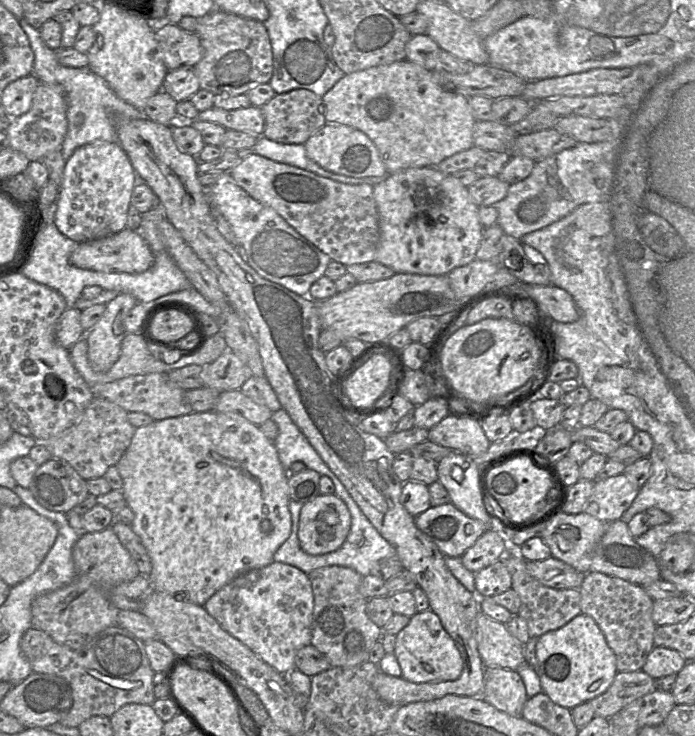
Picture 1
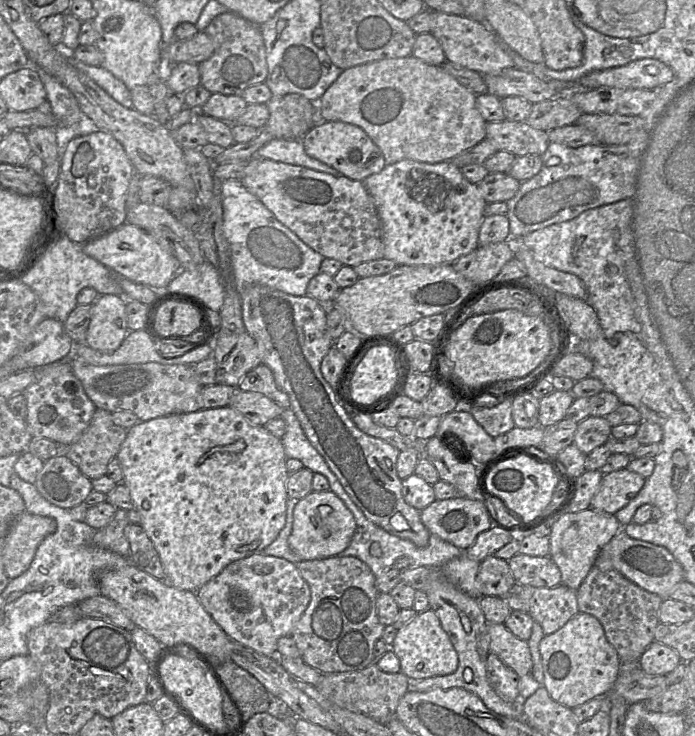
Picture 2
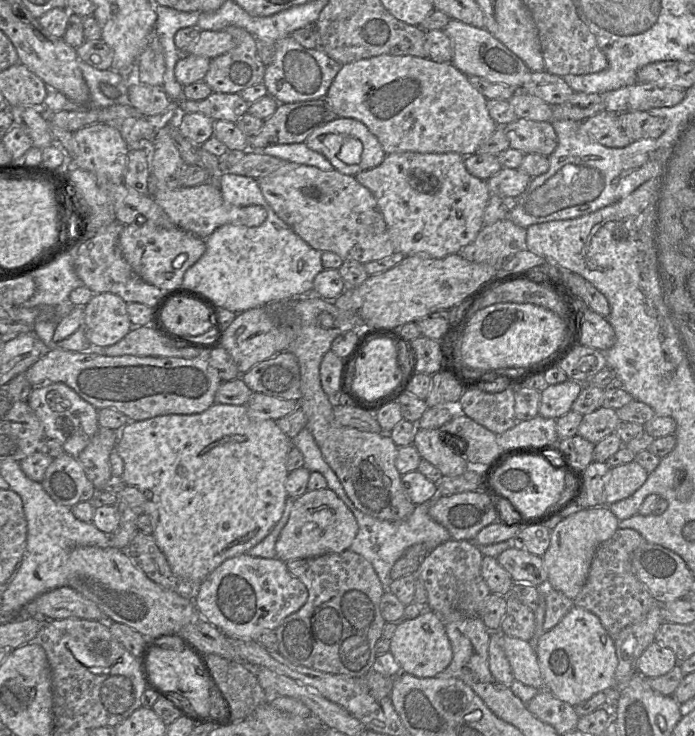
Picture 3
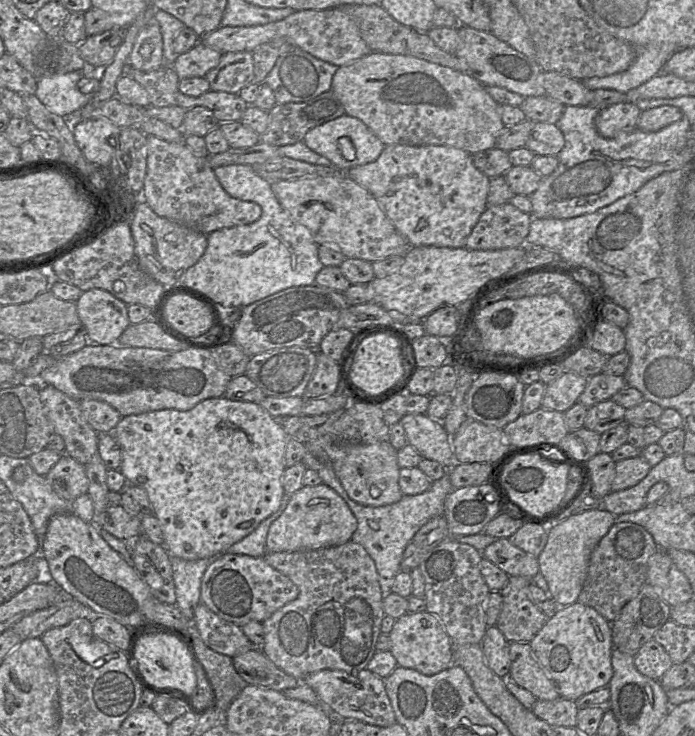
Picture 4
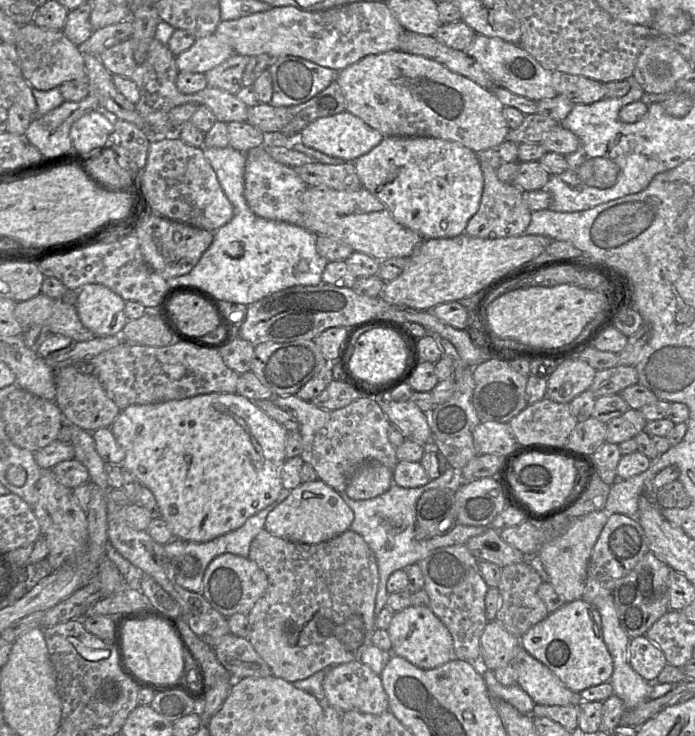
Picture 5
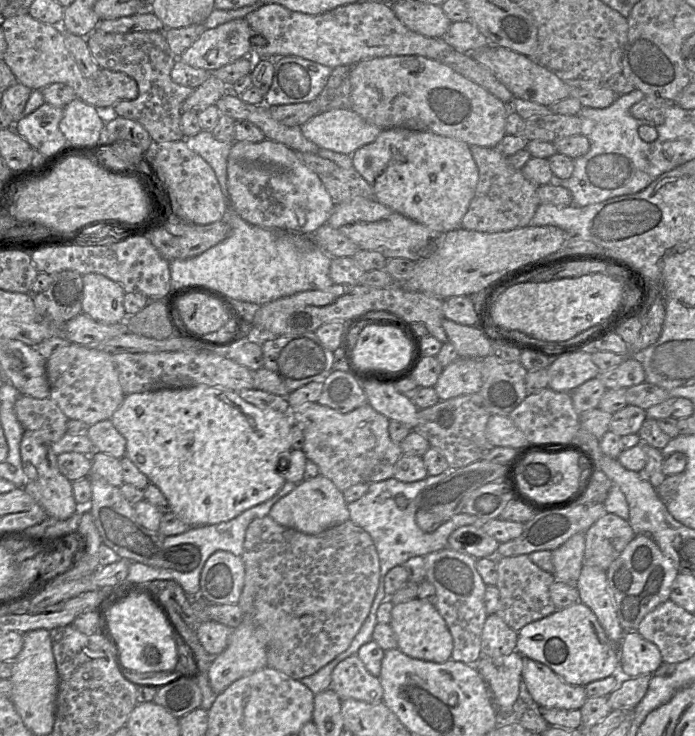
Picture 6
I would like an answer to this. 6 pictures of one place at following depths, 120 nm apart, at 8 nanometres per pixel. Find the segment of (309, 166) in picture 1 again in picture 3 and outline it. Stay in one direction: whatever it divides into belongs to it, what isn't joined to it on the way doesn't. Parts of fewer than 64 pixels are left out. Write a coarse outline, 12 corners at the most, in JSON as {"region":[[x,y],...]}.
{"region":[[306,143],[277,144],[264,154],[321,170],[334,167]]}

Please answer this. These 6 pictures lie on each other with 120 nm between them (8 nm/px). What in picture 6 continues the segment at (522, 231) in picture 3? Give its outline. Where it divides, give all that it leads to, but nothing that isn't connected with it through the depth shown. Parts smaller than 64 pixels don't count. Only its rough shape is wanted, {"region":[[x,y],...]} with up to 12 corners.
{"region":[[470,146],[479,178],[461,226],[530,225],[538,186],[496,147]]}

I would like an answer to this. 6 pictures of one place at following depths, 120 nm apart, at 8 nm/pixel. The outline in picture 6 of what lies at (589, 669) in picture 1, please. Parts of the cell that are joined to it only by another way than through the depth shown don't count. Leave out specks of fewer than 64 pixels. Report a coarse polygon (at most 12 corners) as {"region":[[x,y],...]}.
{"region":[[581,601],[524,626],[516,651],[571,685],[619,674]]}

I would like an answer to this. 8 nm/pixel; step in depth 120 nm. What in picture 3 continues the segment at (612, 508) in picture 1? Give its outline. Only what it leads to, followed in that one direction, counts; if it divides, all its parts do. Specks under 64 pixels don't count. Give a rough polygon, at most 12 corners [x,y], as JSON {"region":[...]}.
{"region":[[637,462],[610,468],[604,504],[634,494],[649,473]]}

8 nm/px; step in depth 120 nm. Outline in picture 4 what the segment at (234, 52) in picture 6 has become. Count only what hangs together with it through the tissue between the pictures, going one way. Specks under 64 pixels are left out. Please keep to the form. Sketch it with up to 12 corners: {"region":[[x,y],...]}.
{"region":[[198,42],[176,57],[180,80],[204,77],[222,54]]}

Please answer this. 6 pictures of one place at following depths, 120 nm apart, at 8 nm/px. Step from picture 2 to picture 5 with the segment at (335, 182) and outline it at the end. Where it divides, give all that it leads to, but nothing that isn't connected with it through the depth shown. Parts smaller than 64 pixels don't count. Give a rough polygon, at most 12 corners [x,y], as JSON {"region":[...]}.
{"region":[[307,187],[304,228],[382,261],[424,240],[365,188]]}

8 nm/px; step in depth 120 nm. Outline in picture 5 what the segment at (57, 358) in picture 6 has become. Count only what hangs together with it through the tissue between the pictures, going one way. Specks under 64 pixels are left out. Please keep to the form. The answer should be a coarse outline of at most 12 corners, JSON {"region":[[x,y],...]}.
{"region":[[56,370],[65,422],[92,433],[121,412],[97,377]]}

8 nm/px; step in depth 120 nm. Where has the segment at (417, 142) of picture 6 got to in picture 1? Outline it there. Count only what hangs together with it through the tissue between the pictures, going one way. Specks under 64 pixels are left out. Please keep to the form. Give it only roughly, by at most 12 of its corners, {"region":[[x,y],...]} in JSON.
{"region":[[453,174],[373,186],[374,261],[447,275],[476,259],[479,207]]}

